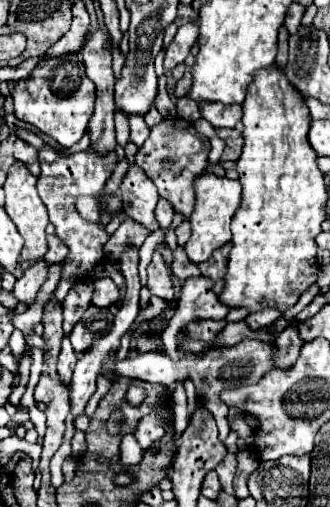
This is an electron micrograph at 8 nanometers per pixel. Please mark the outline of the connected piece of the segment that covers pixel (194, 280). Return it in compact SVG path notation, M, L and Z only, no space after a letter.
M188 277L180 289L180 297L176 303L174 317L168 321L166 329L162 331L162 343L166 347L166 353L174 357L174 361L180 357L174 337L178 337L178 331L190 323L192 319L214 319L220 321L226 317L228 307L222 305L212 291L214 281L208 277Z

